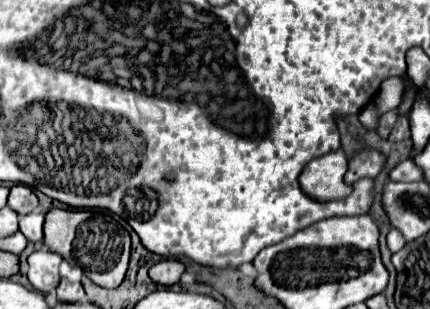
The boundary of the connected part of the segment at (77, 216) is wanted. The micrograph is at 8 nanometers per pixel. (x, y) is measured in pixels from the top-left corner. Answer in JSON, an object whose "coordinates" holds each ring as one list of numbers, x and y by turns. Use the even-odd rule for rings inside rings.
{"coordinates":[[50,209,44,223,44,241,50,251,60,253,66,261,74,259,74,239,78,229,92,219,92,211]]}

